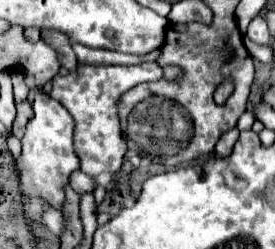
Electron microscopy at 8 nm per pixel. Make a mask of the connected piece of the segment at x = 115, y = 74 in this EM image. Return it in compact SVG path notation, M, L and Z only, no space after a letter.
M145 62L137 66L89 66L81 64L77 74L65 74L53 78L53 90L51 96L59 100L69 114L75 118L77 136L75 136L75 148L79 152L79 168L89 174L97 176L101 172L117 172L121 168L121 160L127 152L125 140L121 136L119 116L117 116L117 96L125 92L127 88L133 88L133 84L159 80L163 76L161 66L155 62Z

